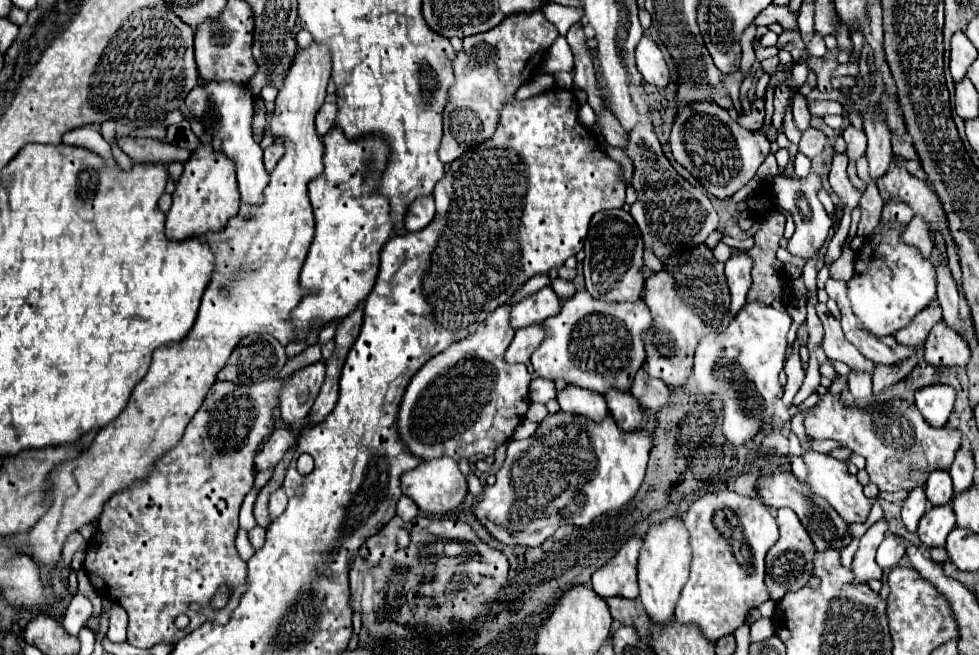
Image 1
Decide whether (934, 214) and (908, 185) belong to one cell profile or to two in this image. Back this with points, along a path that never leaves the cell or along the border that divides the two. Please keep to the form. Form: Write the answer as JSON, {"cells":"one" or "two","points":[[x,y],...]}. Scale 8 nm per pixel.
{"cells":"one","points":[[926,196]]}

